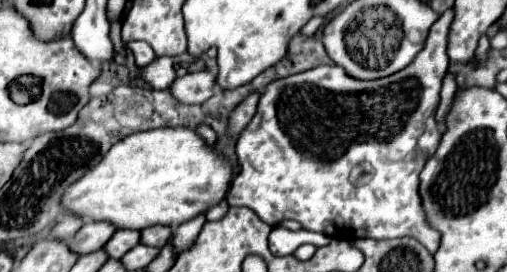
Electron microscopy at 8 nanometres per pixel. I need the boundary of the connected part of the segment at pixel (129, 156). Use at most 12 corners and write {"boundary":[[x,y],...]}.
{"boundary":[[186,127],[128,135],[60,203],[116,229],[176,229],[230,165]]}

